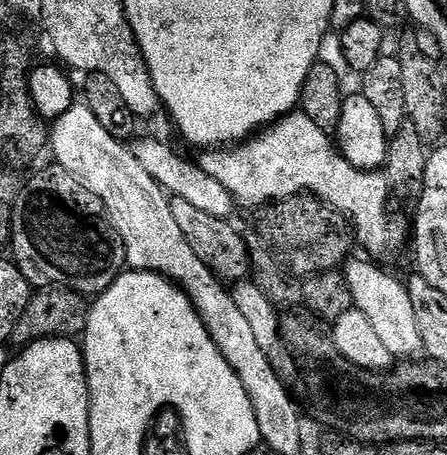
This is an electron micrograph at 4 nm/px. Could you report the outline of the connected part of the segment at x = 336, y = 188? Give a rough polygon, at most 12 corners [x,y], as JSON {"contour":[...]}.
{"contour":[[287,114],[202,154],[234,203],[302,192],[345,215],[377,260],[406,226],[388,177],[351,165],[311,116]]}

